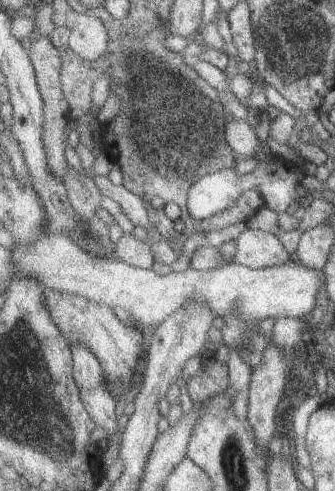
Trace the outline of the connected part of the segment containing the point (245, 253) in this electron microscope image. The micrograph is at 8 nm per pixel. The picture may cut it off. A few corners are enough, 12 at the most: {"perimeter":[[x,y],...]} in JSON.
{"perimeter":[[249,228],[234,262],[254,269],[295,259],[281,236]]}

